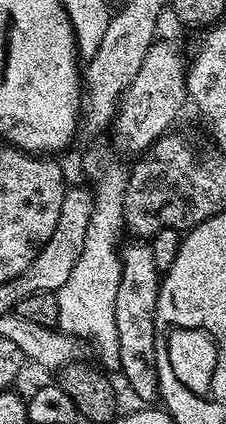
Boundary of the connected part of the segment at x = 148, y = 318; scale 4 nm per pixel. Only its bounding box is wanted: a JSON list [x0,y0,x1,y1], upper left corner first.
[114,242,162,402]

